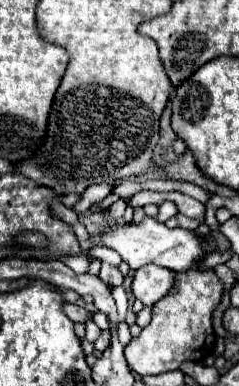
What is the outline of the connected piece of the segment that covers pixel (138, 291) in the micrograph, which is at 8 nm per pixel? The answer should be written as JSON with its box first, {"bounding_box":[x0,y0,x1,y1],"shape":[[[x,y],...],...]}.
{"bounding_box":[133,265,175,305],"shape":[[[145,265],[135,273],[133,293],[137,299],[143,301],[143,305],[153,305],[167,295],[173,283],[175,283],[175,271],[157,265]]]}

